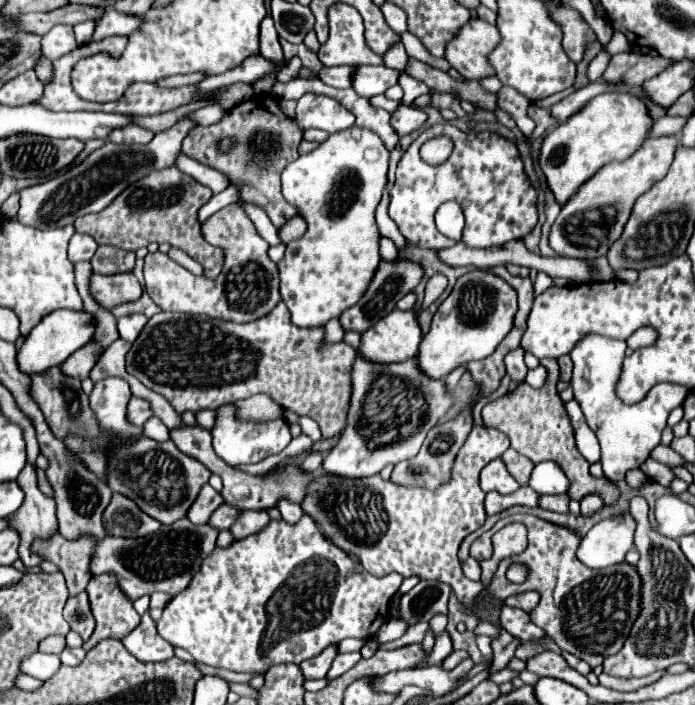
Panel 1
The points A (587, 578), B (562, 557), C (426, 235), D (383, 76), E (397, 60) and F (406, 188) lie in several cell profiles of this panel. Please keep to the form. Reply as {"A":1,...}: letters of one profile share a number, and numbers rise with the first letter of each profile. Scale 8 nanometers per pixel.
{"A":1,"B":1,"C":2,"D":3,"E":4,"F":2}

